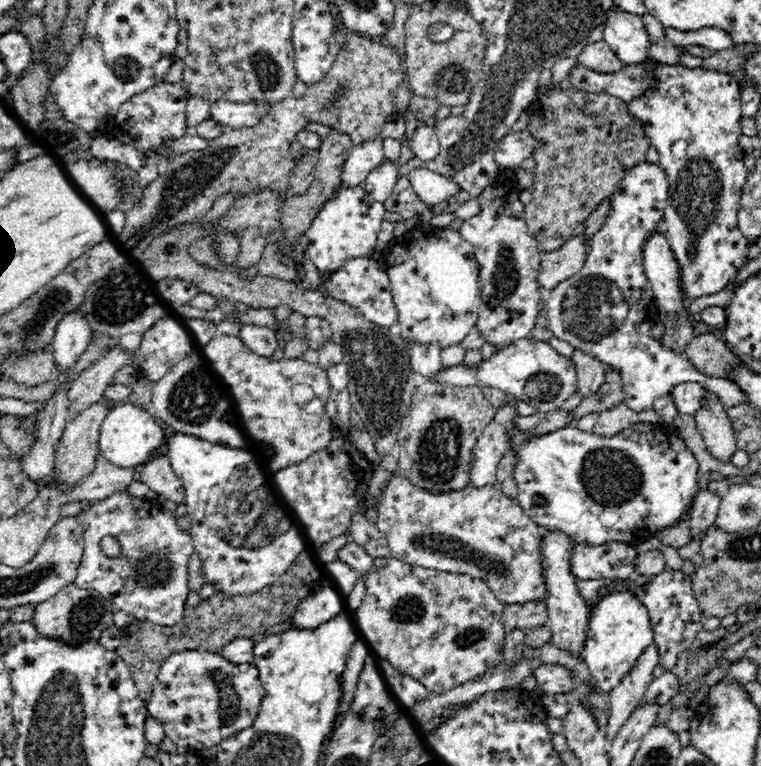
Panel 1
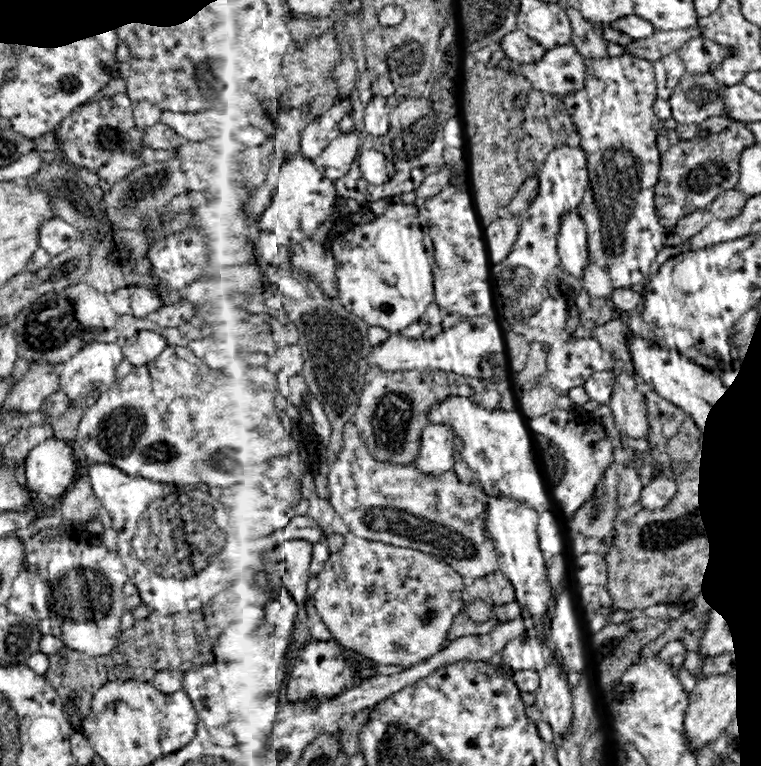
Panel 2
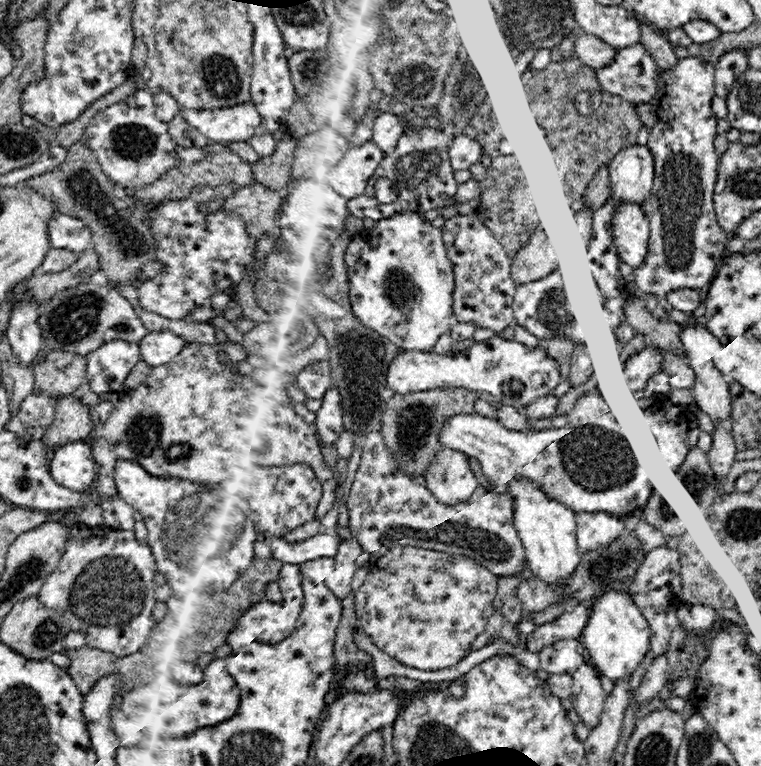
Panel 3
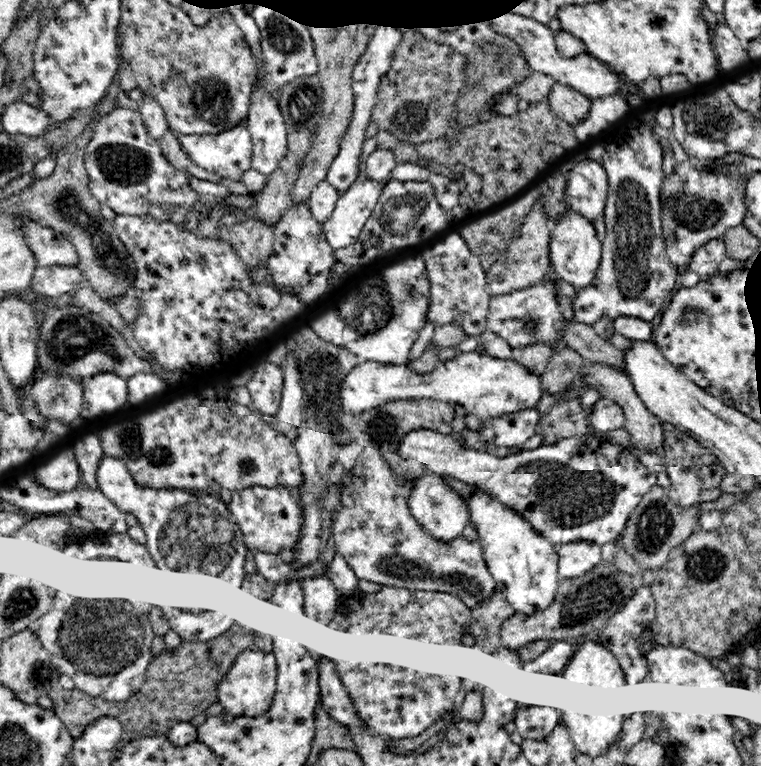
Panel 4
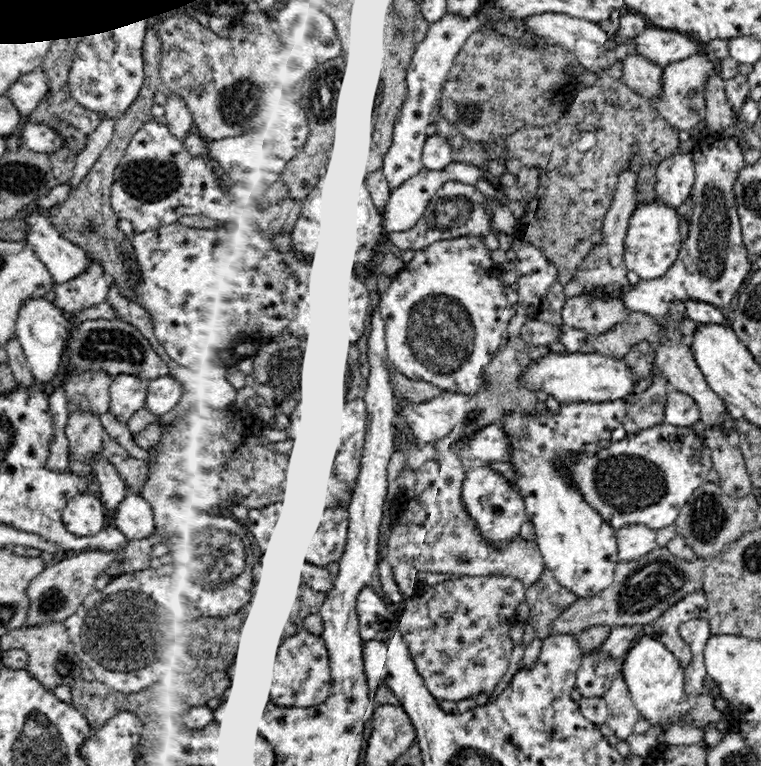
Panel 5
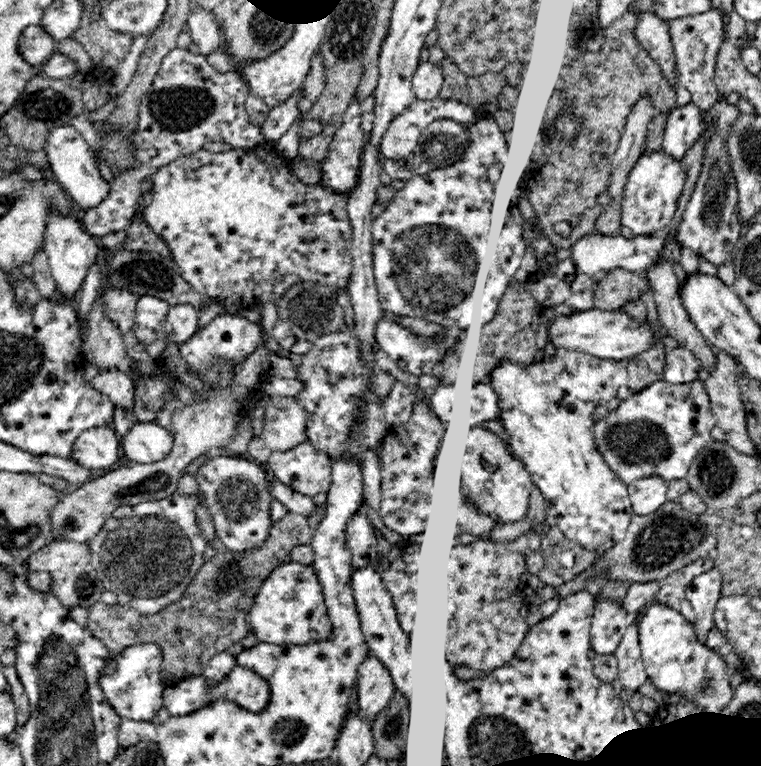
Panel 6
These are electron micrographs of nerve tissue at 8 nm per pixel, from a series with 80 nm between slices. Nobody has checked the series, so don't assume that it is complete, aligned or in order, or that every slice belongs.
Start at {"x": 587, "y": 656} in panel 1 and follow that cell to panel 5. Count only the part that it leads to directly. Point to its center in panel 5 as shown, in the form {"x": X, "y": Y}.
{"x": 656, "y": 681}

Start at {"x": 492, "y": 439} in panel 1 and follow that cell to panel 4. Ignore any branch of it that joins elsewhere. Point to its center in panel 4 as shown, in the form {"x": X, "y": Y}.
{"x": 440, "y": 511}

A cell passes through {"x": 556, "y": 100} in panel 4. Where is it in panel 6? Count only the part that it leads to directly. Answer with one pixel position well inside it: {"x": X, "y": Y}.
{"x": 654, "y": 36}

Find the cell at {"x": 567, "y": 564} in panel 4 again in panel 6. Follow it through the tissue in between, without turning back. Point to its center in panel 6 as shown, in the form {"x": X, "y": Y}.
{"x": 651, "y": 492}

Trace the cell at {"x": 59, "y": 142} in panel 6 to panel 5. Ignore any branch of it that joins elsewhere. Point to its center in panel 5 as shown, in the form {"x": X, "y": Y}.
{"x": 65, "y": 261}

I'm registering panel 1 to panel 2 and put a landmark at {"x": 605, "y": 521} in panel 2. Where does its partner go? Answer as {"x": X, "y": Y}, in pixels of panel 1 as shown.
{"x": 687, "y": 534}

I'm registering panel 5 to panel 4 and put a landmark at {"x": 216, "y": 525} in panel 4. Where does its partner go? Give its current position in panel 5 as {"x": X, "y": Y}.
{"x": 234, "y": 540}

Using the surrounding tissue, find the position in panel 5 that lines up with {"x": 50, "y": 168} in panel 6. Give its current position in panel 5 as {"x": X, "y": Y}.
{"x": 19, "y": 239}

